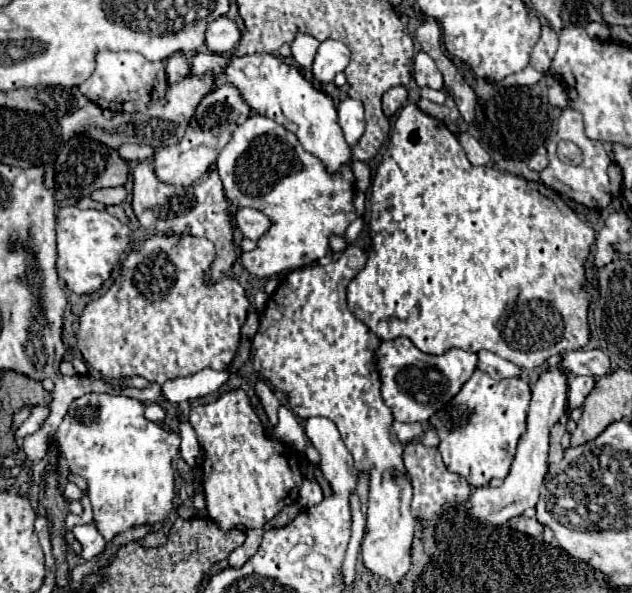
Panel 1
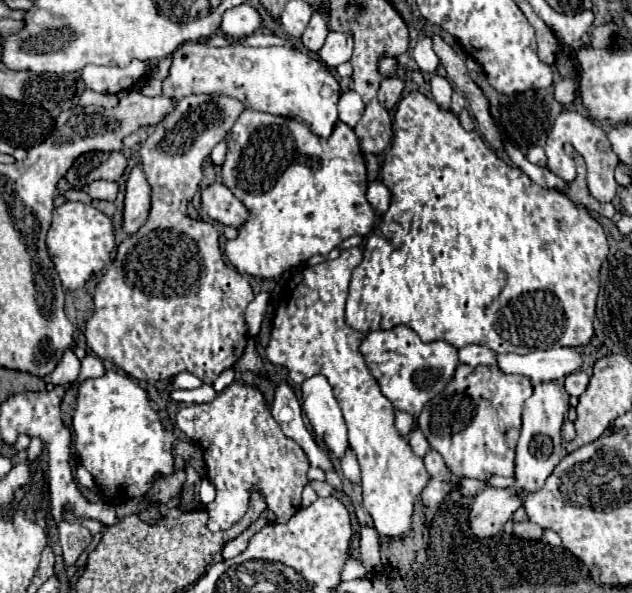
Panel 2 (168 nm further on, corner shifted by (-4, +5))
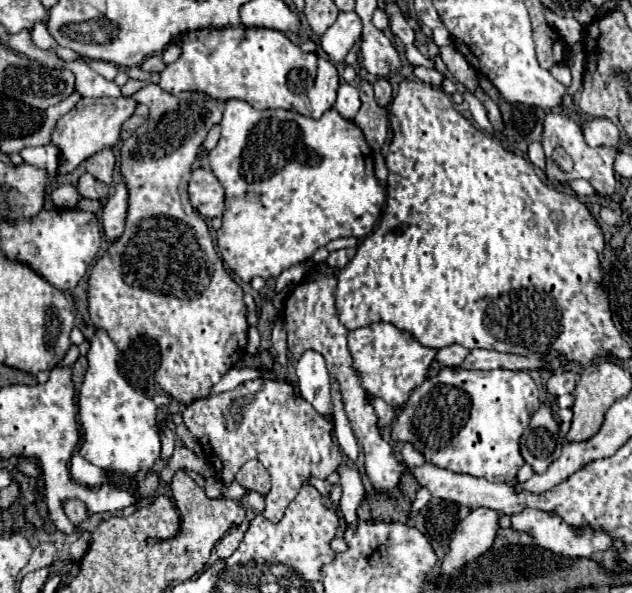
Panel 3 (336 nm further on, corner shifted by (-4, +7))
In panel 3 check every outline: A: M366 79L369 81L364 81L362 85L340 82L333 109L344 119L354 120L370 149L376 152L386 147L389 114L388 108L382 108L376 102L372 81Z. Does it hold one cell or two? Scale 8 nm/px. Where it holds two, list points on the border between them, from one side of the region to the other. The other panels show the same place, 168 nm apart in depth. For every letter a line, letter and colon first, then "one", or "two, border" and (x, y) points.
A: two, border (358, 85), (360, 106), (354, 119)

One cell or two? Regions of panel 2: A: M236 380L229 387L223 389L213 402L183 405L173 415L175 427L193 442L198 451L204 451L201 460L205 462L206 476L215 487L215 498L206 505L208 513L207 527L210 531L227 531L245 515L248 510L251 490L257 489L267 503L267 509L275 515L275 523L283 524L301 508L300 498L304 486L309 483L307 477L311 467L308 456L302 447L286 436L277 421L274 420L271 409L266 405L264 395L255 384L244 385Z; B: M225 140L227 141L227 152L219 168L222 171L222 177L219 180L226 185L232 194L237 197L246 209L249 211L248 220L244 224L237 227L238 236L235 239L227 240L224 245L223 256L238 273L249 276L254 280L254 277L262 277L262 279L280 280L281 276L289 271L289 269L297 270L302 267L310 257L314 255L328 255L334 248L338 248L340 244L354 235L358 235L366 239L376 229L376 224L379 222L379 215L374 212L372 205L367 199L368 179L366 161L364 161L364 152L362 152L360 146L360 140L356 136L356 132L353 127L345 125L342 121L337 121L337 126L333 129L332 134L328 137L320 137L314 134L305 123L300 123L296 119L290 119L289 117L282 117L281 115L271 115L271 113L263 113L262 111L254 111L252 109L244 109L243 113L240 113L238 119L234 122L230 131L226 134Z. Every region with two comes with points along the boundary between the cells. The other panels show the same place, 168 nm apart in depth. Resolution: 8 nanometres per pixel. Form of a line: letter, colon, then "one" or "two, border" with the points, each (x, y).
A: one
B: one

